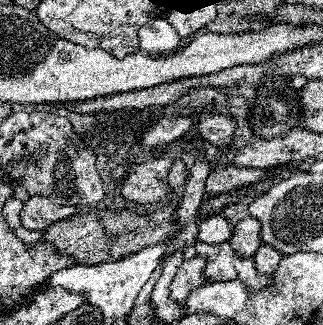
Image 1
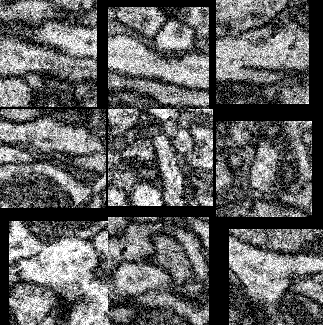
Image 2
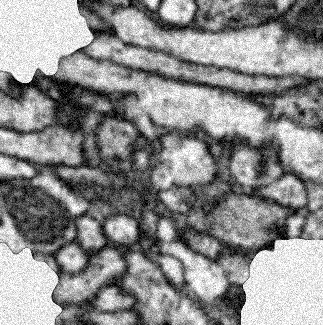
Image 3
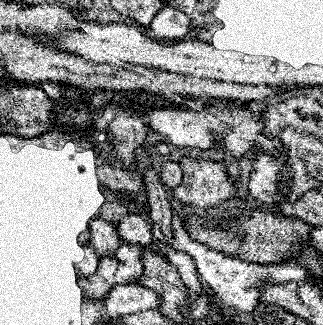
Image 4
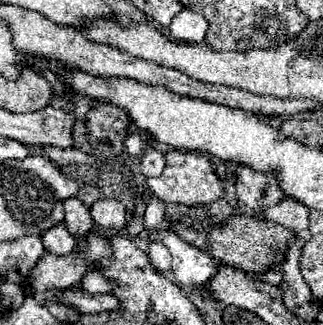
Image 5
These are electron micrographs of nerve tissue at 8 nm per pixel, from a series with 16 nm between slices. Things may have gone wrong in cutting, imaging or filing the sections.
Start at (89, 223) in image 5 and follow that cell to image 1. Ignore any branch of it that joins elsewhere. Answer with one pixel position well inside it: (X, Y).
(244, 239)

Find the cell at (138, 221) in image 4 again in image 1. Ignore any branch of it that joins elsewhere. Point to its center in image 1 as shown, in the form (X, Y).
(216, 230)

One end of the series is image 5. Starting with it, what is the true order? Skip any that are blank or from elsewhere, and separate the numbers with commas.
5, 3, 4, 2, 1

